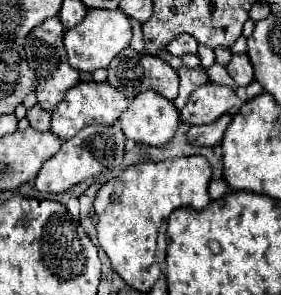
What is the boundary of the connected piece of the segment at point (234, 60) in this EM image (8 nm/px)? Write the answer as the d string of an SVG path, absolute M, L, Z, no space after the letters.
M233 55L227 65L227 73L239 87L247 87L253 81L253 71L247 55Z

